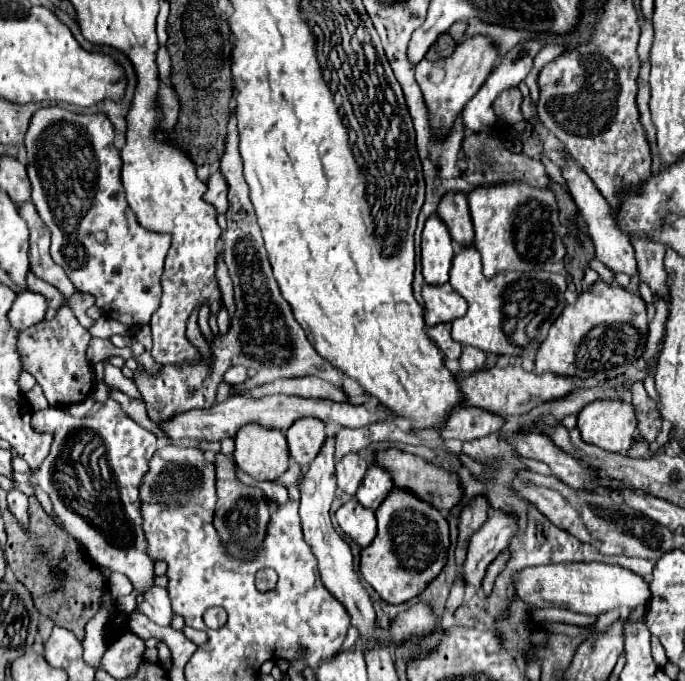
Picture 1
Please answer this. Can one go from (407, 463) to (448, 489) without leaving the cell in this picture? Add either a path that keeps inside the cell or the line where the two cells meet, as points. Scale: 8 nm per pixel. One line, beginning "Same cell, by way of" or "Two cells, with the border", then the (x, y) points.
Same cell, by way of (429, 471)

